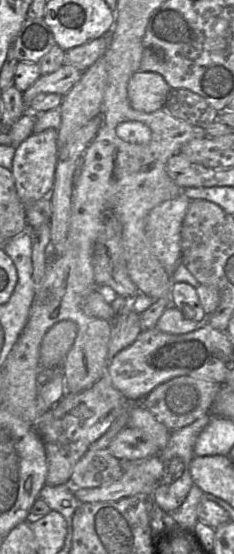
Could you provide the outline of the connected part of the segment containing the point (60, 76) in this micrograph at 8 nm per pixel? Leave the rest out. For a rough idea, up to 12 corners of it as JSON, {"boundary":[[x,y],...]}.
{"boundary":[[65,63],[23,92],[28,110],[42,93],[65,96],[84,71]]}

